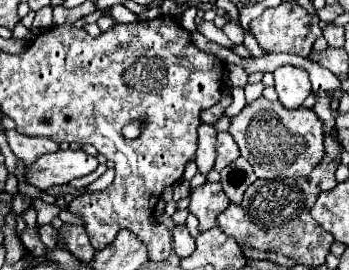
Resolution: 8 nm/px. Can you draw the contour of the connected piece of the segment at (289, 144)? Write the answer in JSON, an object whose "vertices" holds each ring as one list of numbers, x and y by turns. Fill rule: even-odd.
{"vertices":[[264,97,248,103,236,117,232,117,228,133,234,137,236,145,240,147,242,157,252,165,256,177,262,179,276,179,276,177,306,177,310,171,320,163,324,157,324,135,322,135,322,121,316,117,312,109,286,109,280,101,268,101]]}

